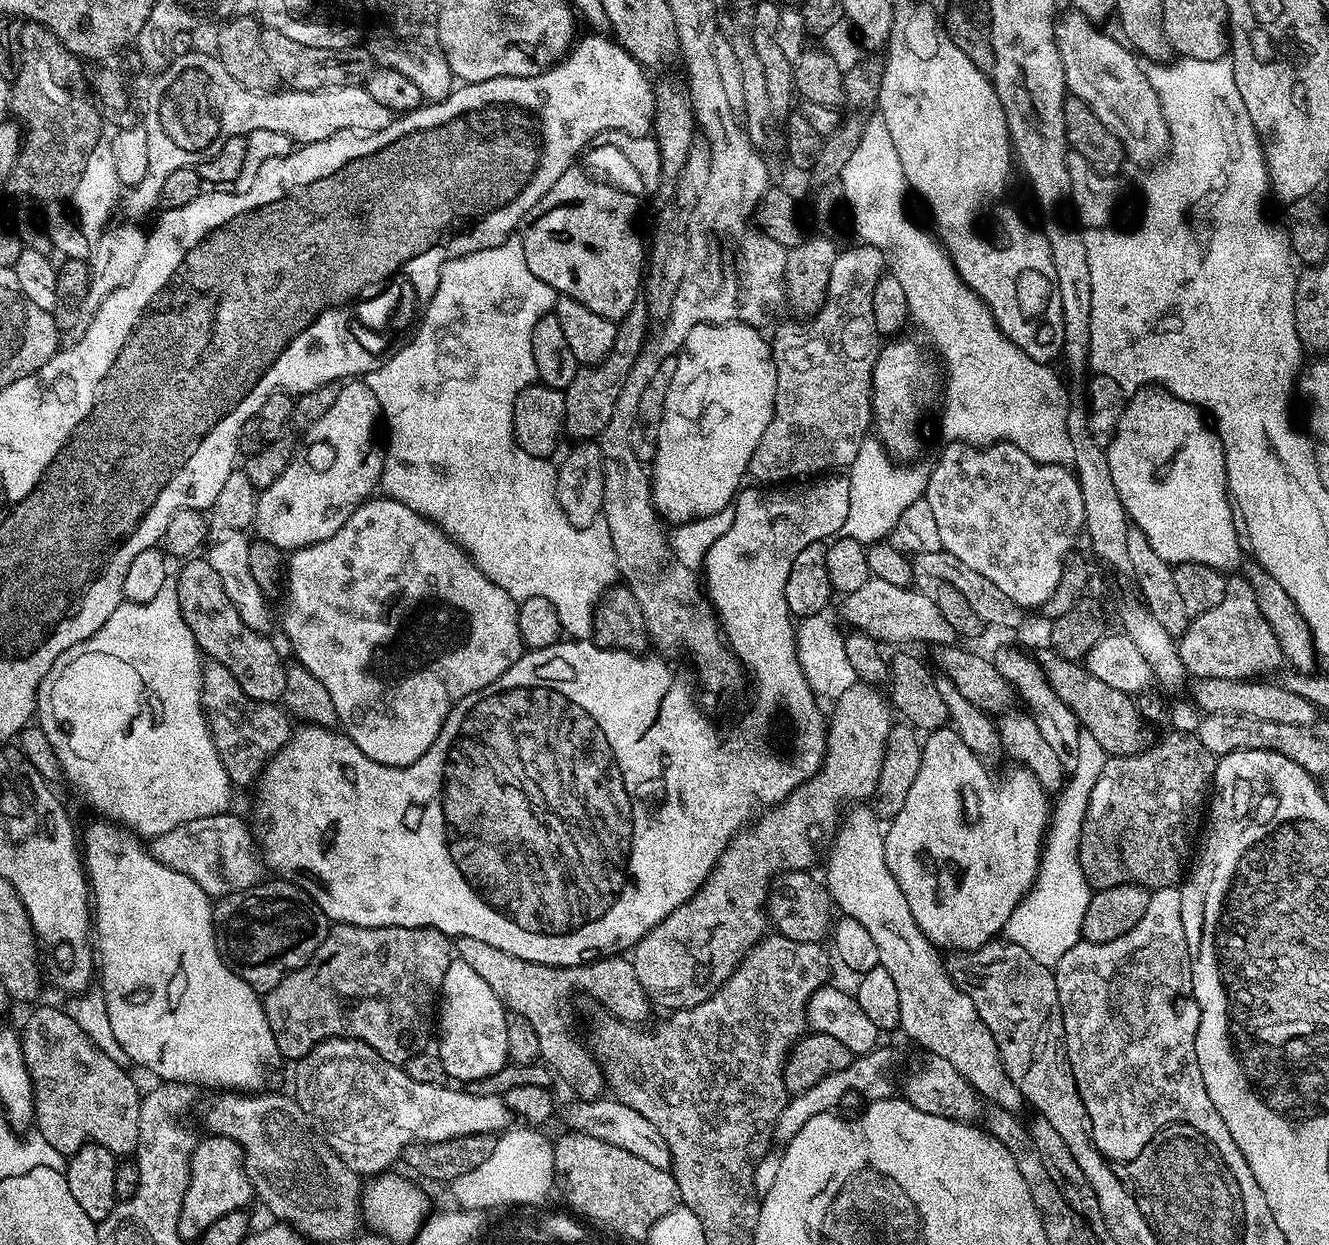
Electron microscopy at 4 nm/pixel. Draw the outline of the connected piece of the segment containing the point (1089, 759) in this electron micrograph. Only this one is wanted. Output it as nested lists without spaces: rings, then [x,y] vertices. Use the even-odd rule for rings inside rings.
[[[1081,731],[1077,766],[1071,769],[1070,779],[1063,785],[1058,804],[1056,806],[1055,803],[1050,816],[1051,824],[1041,851],[1040,872],[1031,891],[1007,920],[1004,931],[1005,939],[1022,946],[1036,962],[1051,968],[1082,938],[1082,920],[1092,889],[1082,872],[1080,862],[1081,822],[1084,821],[1094,786],[1102,774],[1105,759],[1106,753],[1094,738],[1094,734]]]

